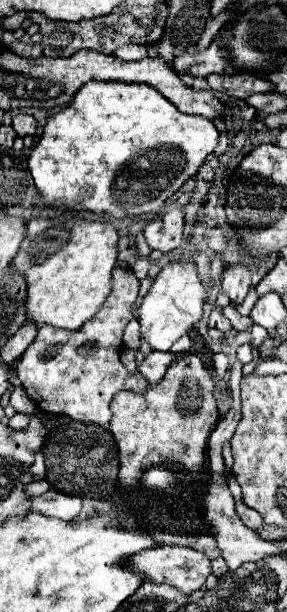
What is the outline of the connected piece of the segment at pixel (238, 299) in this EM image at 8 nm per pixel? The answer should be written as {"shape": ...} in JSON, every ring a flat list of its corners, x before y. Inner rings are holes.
{"shape":[[233,264,223,272,223,292,231,298,231,302,241,304,251,288,251,270,243,264]]}

